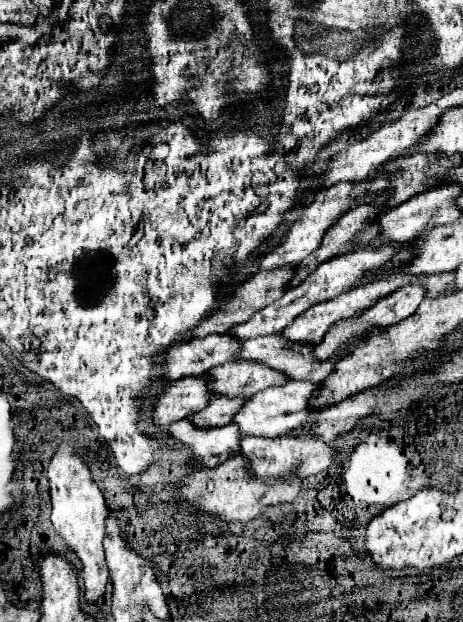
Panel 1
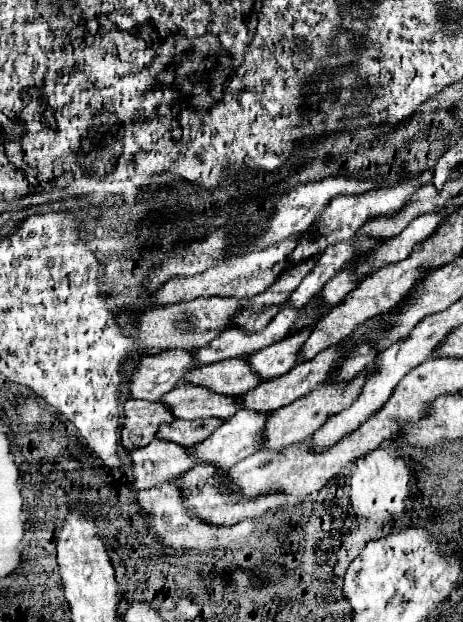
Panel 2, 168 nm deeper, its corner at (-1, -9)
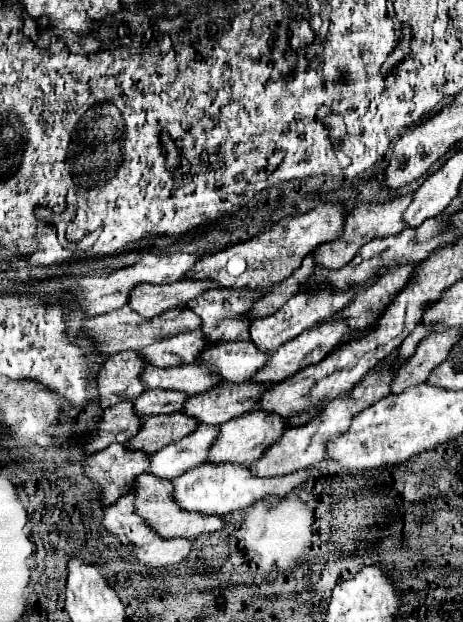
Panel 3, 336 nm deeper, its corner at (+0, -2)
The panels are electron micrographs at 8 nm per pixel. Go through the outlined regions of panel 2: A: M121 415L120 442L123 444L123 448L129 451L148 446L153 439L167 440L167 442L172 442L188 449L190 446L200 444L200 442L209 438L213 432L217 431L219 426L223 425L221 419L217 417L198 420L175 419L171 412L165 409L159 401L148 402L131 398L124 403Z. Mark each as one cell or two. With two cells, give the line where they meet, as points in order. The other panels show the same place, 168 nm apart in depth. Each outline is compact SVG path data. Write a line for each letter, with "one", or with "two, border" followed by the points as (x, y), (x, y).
A: two, border (176, 419), (169, 423), (164, 423), (155, 432), (155, 438)

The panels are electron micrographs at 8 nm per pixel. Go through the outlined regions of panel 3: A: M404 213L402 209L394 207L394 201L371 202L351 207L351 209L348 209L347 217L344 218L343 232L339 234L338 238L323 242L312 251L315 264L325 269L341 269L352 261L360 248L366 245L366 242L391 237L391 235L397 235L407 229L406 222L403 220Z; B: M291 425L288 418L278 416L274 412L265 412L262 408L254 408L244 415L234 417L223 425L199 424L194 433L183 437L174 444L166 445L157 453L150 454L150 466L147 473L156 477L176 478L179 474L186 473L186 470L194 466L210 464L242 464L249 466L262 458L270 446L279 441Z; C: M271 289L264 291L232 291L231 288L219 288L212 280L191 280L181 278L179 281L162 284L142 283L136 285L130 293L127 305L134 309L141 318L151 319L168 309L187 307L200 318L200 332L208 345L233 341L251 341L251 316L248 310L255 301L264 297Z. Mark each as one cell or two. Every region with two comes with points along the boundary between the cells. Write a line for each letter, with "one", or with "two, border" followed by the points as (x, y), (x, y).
A: one
B: two, border (221, 425), (214, 444), (207, 455), (207, 461)
C: two, border (218, 288), (212, 288), (195, 296), (185, 304), (186, 306)

